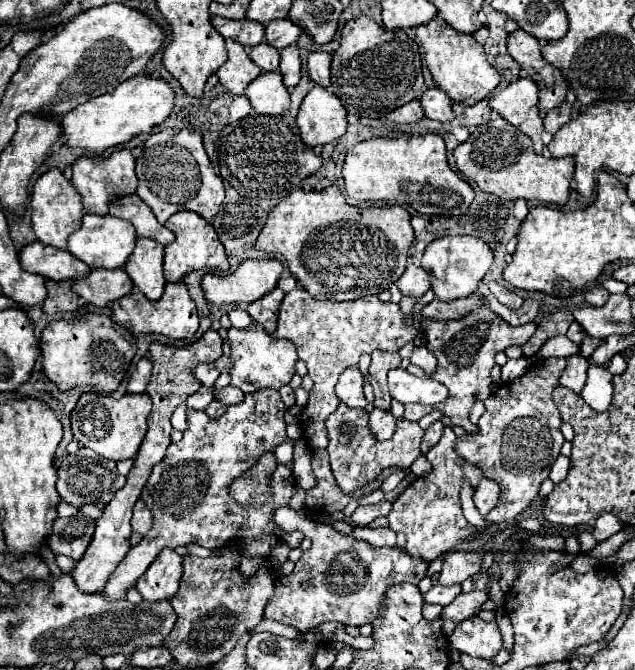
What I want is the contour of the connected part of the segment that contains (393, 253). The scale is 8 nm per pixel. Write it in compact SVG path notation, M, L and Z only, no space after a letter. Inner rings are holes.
M337 185L323 191L297 189L269 211L255 247L283 255L293 277L311 297L351 301L363 295L379 295L403 275L407 249L413 243L409 219L407 209L399 205L349 205Z

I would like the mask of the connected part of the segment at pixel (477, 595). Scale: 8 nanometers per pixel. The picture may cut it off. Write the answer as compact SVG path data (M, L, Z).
M471 591L471 593L459 593L457 599L453 599L453 603L449 603L447 607L443 607L441 613L441 629L443 633L449 637L453 633L453 629L457 627L457 623L469 619L475 615L477 609L481 609L481 605L487 601L487 591Z

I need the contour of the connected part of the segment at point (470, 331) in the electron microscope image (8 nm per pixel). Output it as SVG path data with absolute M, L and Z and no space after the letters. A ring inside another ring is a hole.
M473 311L471 315L451 323L429 321L425 325L427 349L437 357L437 369L429 377L439 383L445 383L445 387L449 389L449 397L445 403L439 403L434 407L421 403L406 404L403 419L419 421L423 415L437 409L451 419L451 425L459 425L467 433L477 433L477 425L469 421L469 413L475 401L485 401L491 395L489 385L491 385L491 369L495 365L495 353L505 351L509 345L525 345L529 337L535 333L535 329L537 329L535 323L513 327L491 311Z

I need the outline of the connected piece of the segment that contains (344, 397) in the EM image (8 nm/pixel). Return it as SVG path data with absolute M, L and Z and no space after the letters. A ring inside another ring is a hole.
M351 365L341 373L335 391L337 391L337 397L349 407L363 409L367 405L367 399L363 393L363 375L359 371L359 365Z

